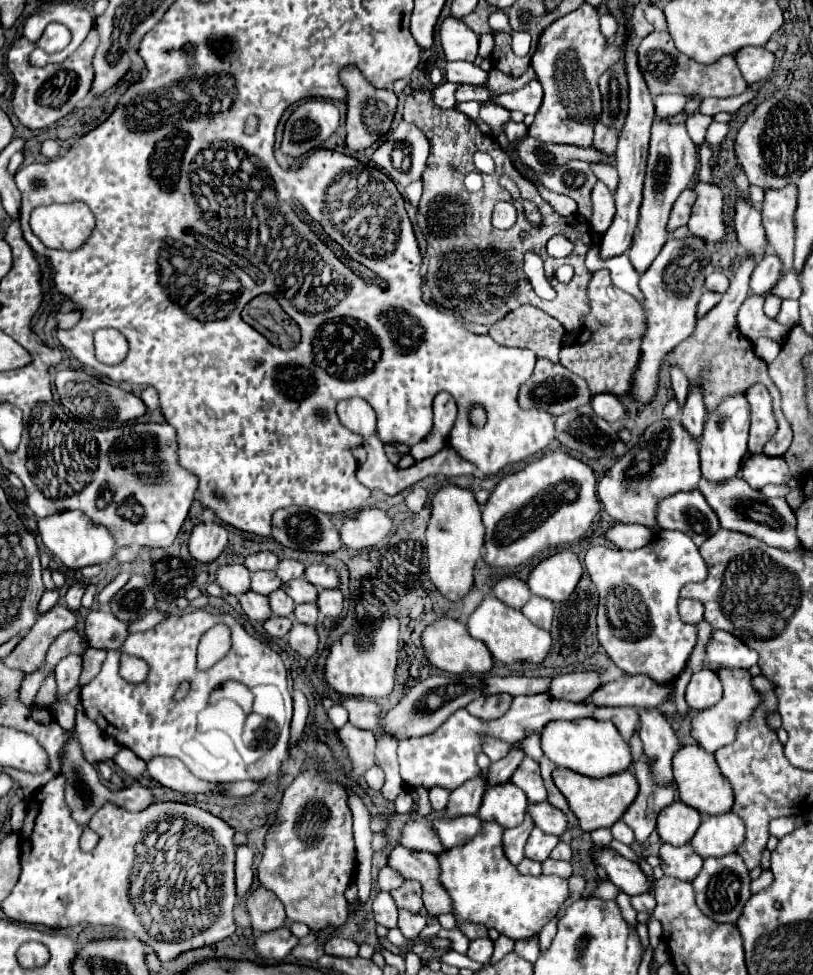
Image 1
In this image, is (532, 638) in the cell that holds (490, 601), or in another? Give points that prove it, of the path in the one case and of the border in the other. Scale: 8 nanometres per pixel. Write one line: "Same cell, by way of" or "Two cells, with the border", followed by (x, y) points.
Same cell, by way of (501, 632)

